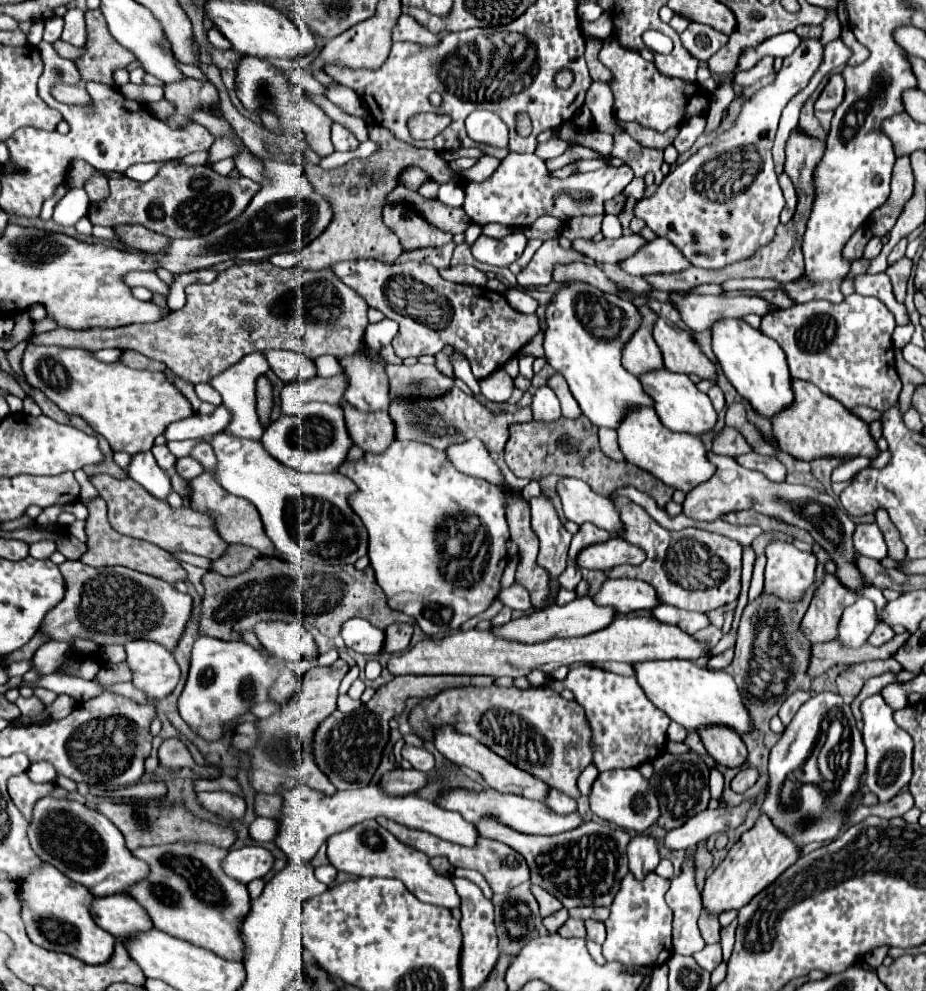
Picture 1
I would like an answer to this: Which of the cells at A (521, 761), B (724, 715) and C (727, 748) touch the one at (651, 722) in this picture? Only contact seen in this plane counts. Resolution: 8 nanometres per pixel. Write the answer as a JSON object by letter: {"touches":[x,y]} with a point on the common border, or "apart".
{"A":{"touches":[589,727]},"B":{"touches":[651,701]},"C":"apart"}

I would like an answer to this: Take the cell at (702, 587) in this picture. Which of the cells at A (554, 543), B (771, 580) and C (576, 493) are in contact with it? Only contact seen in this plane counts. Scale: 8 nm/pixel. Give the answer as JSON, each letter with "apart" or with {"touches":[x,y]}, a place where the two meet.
{"A":"apart","B":"apart","C":{"touches":[621,522]}}

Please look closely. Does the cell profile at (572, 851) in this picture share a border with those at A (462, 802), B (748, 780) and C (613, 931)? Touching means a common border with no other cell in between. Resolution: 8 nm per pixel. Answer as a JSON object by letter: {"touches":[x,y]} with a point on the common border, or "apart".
{"A":{"touches":[523,832]},"B":"apart","C":{"touches":[618,888]}}

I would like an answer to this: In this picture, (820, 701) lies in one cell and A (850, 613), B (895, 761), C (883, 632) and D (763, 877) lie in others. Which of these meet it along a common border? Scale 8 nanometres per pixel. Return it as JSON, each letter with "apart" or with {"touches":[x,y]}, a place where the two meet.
{"A":"apart","B":{"touches":[864,757]},"C":"apart","D":{"touches":[781,831]}}

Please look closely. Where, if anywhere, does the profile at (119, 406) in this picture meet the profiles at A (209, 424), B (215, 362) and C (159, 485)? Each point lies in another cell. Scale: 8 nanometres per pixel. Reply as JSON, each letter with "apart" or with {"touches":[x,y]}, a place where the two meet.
{"A":{"touches":[177,421]},"B":{"touches":[62,346]},"C":{"touches":[140,451]}}

